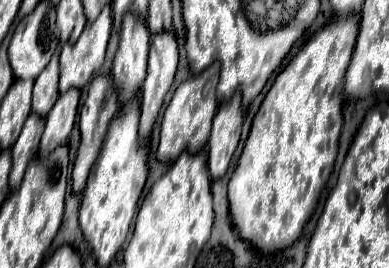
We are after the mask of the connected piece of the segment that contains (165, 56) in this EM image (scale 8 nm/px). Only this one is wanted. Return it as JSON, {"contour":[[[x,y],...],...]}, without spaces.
{"contour":[[[163,32],[159,36],[151,36],[151,52],[149,52],[149,66],[147,78],[141,92],[141,122],[139,122],[139,136],[143,142],[151,136],[153,124],[159,116],[163,106],[165,94],[173,84],[173,76],[177,70],[177,40],[175,34]]]}

